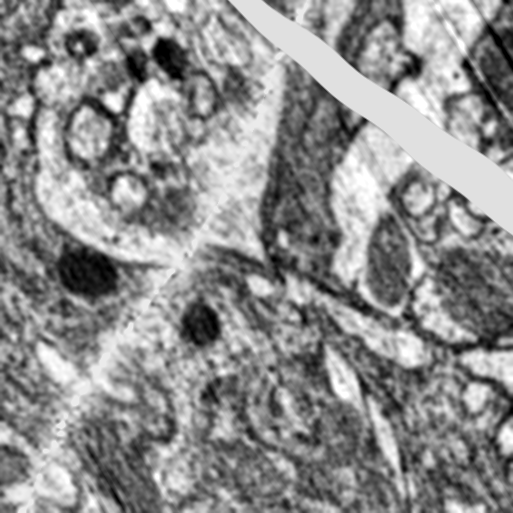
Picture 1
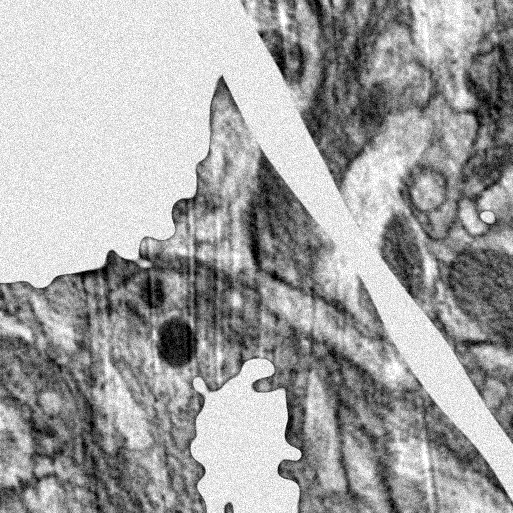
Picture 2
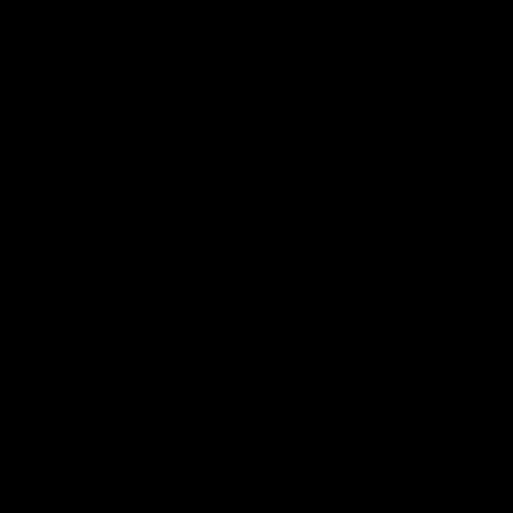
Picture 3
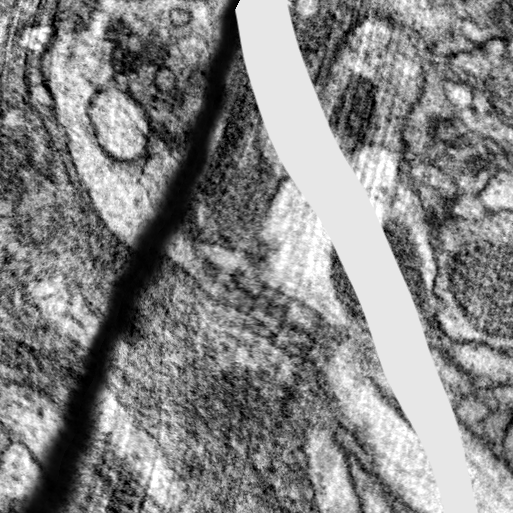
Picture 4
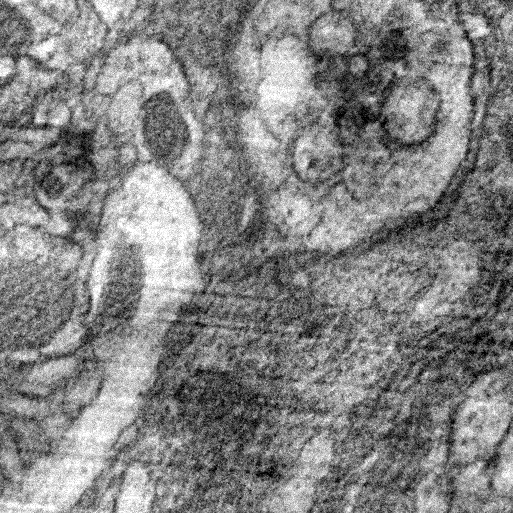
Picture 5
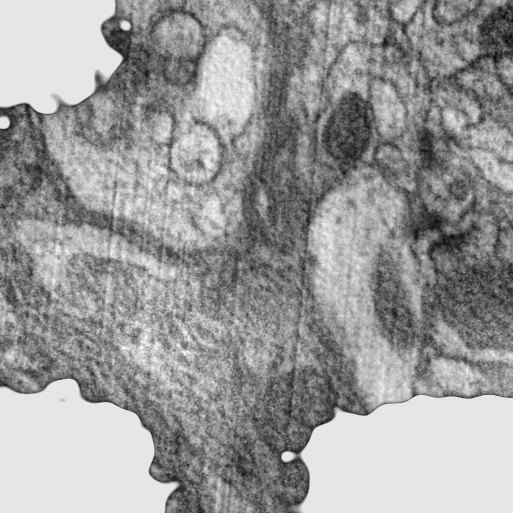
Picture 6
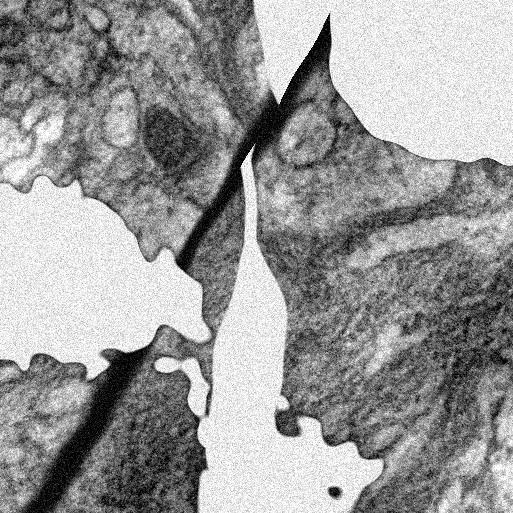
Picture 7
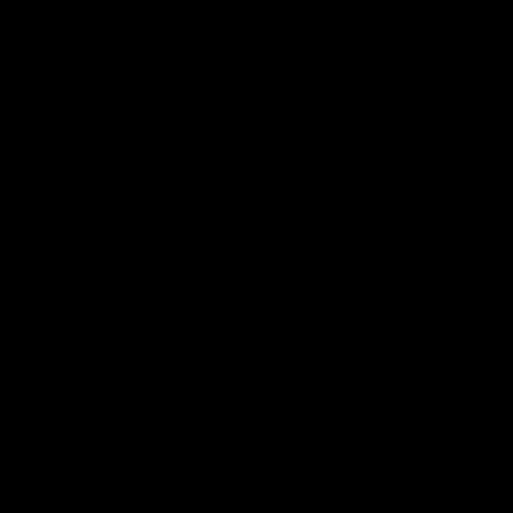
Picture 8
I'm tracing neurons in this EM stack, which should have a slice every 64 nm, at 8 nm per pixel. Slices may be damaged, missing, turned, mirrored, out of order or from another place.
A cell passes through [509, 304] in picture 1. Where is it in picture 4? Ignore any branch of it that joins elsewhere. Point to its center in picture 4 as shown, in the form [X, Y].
[496, 287]

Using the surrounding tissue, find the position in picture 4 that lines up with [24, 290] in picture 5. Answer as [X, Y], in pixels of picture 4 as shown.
[503, 275]

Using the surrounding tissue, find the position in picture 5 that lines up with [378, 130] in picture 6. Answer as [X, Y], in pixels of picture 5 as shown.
[134, 130]

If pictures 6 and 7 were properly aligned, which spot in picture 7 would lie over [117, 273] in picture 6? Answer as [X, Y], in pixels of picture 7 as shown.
[415, 263]

